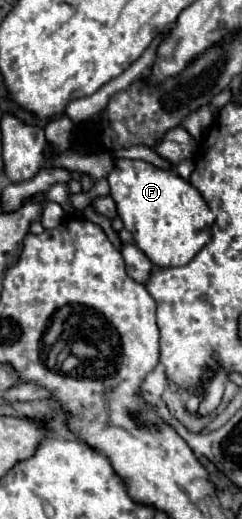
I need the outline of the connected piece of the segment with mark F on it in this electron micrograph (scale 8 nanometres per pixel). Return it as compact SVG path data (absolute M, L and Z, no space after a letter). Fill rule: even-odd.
M117 159L115 169L107 175L107 183L125 229L153 265L185 265L209 241L215 215L207 209L201 193L181 179L177 171L159 169L147 161Z

